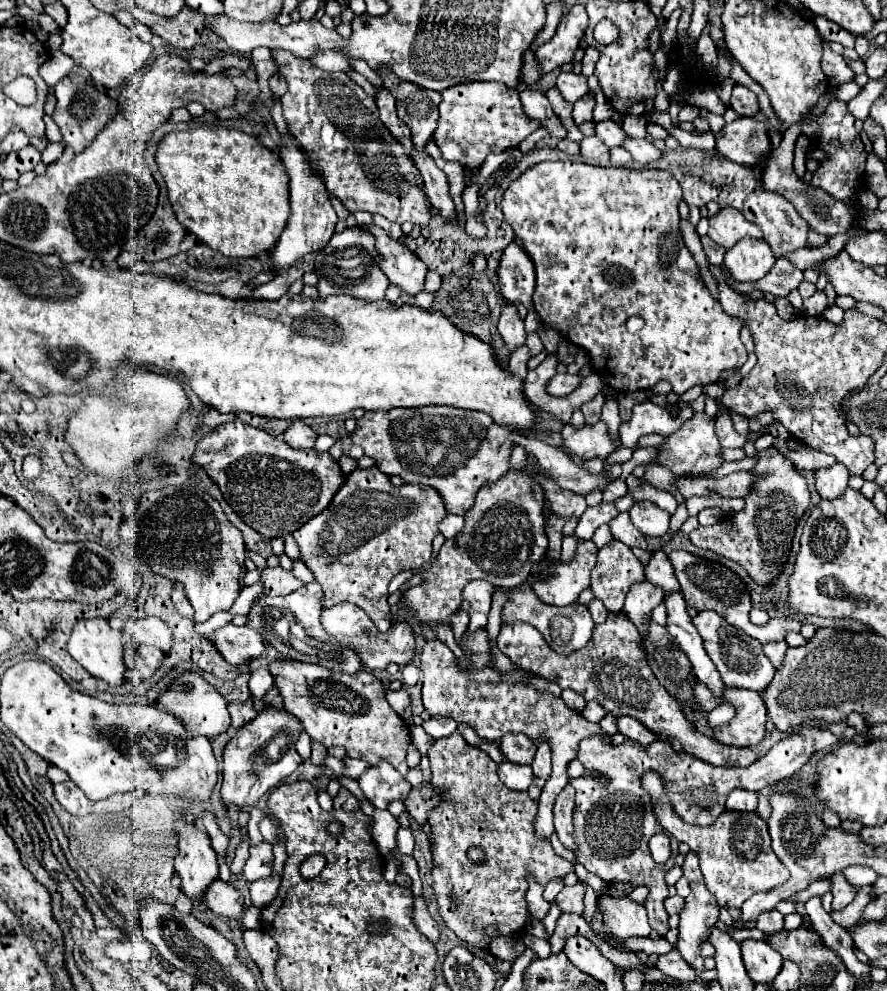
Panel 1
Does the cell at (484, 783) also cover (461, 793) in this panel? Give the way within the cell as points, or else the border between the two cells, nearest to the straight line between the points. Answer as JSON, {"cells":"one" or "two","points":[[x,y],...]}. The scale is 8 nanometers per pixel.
{"cells":"one","points":[[470,786]]}

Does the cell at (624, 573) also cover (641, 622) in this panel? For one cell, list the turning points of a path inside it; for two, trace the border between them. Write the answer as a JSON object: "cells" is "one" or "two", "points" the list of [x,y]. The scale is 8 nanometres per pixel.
{"cells":"two","points":[[623,613],[625,599],[626,596],[629,594],[630,588],[635,583],[646,581]]}

